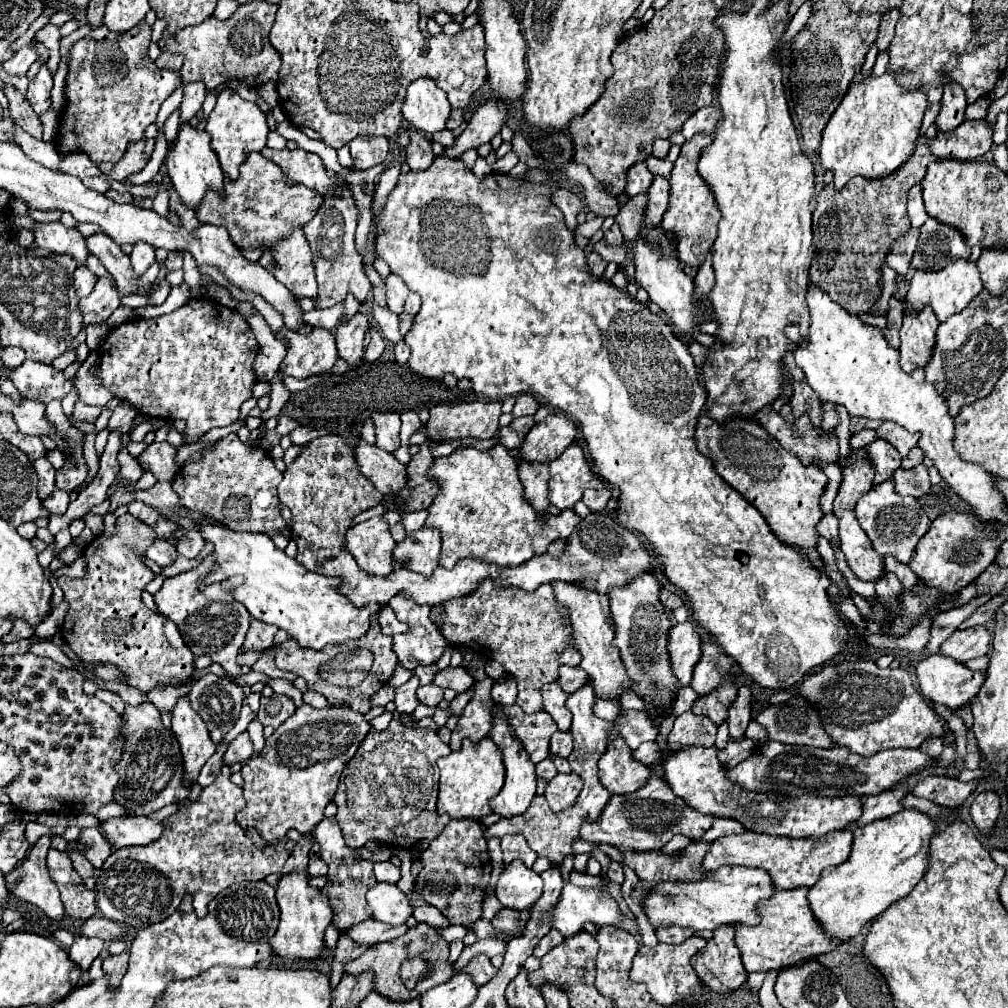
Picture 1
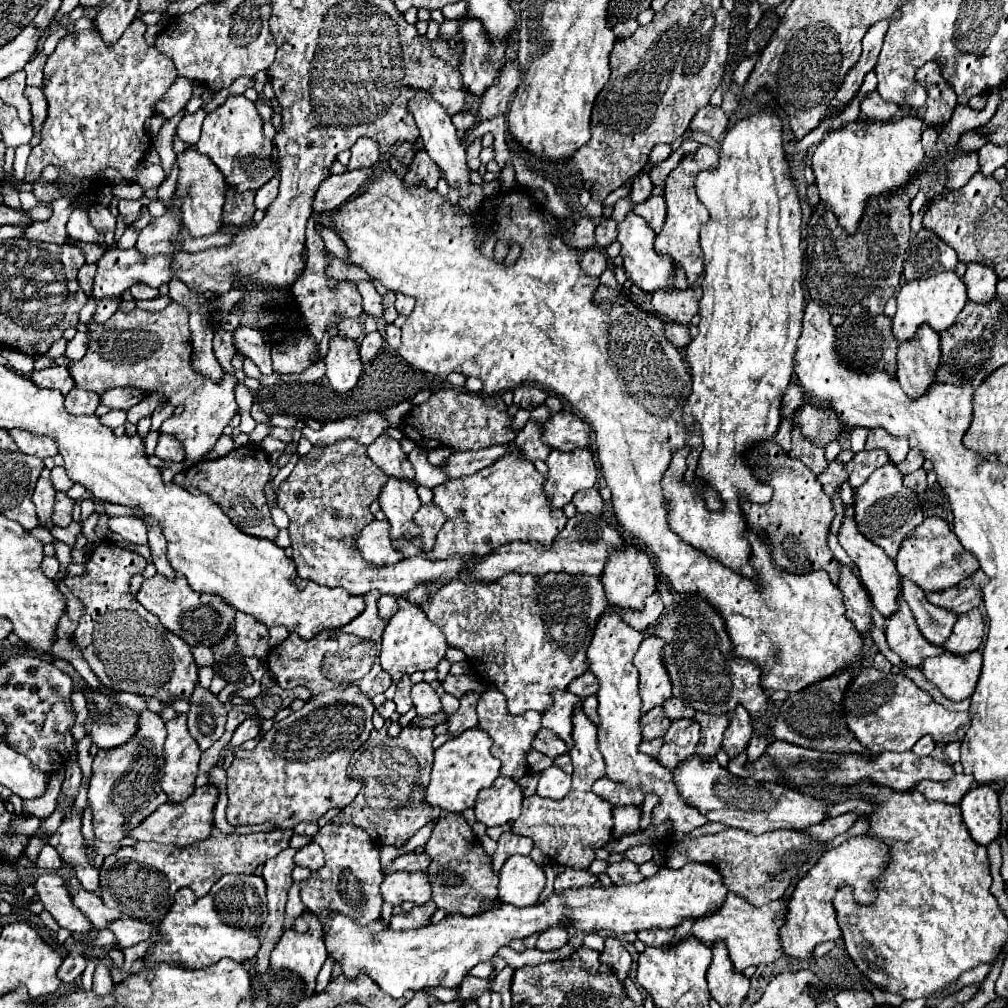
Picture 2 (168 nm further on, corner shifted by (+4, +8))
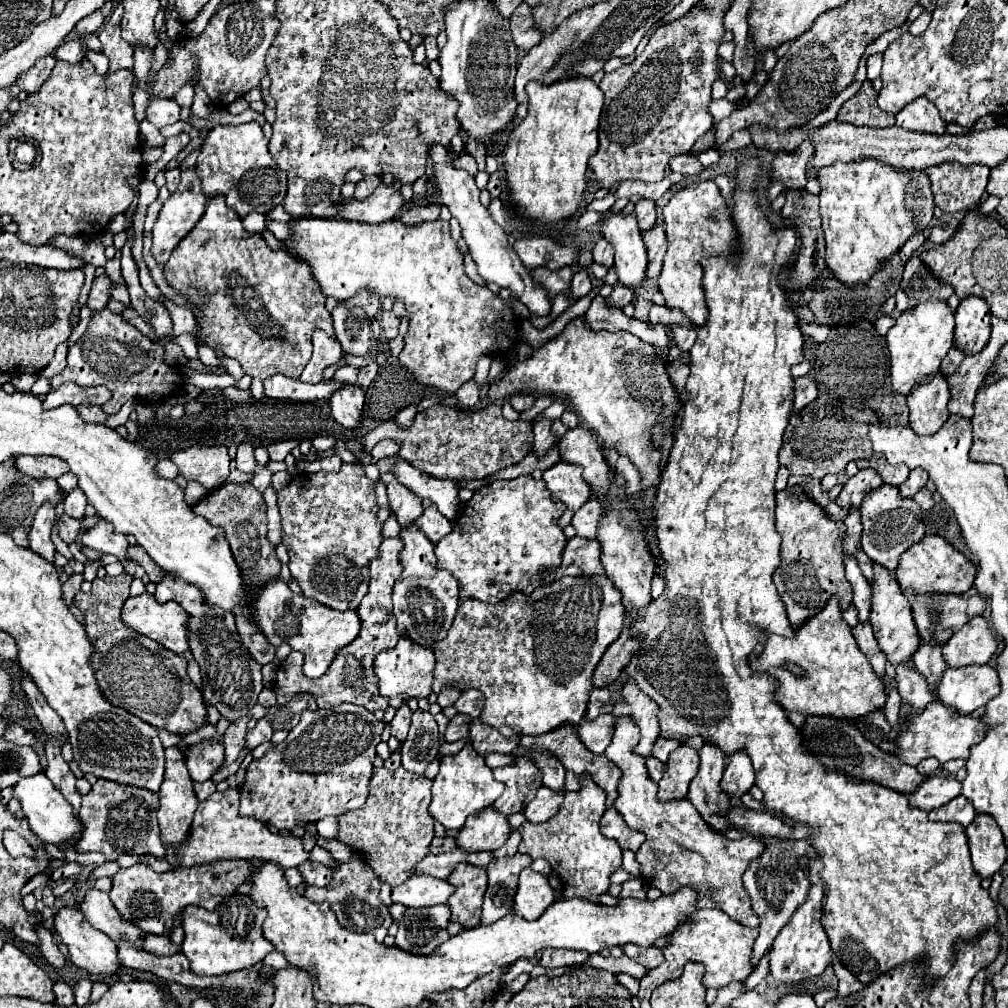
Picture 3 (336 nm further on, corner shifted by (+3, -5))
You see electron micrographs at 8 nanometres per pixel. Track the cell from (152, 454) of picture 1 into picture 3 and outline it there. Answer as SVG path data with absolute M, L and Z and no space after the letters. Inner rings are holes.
M192 446L178 450L170 458L186 480L200 482L206 490L222 486L230 474L230 458L224 446Z

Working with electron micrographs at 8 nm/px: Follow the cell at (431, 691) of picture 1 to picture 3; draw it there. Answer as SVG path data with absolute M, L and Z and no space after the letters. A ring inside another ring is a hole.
M416 710L412 714L410 732L402 744L402 768L414 774L424 774L430 762L440 754L440 732L434 716L430 712Z

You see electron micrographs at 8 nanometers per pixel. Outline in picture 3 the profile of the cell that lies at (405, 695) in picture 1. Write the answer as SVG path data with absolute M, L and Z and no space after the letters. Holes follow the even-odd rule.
M402 704L402 706L398 708L394 720L390 722L392 736L394 736L396 740L400 740L400 742L402 742L402 740L406 738L406 734L408 734L408 728L410 728L410 716L412 716L410 708L408 708L406 704Z

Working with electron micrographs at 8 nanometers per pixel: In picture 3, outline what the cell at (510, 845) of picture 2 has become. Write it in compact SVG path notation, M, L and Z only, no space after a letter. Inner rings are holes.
M514 854L510 858L496 858L488 864L488 890L482 906L482 926L494 924L506 914L512 914L514 892L518 890L518 874L532 864L526 854Z

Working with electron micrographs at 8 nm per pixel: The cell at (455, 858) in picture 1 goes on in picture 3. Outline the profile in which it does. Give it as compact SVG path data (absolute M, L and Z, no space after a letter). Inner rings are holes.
M458 864L450 874L448 882L456 888L448 904L452 910L452 920L468 928L480 924L482 898L486 892L486 870L470 864Z

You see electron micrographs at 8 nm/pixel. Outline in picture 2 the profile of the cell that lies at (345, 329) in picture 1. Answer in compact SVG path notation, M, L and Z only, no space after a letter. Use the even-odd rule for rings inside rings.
M341 333L333 335L329 351L325 355L325 365L327 365L327 379L331 381L335 391L347 393L349 389L353 389L363 369L357 341Z

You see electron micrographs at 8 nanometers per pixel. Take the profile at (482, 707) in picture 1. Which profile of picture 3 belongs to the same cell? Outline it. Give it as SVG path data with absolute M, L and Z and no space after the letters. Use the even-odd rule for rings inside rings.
M456 714L446 726L444 740L446 742L456 742L456 740L462 740L462 738L466 740L468 738L468 726L470 726L470 718L462 716L462 714Z

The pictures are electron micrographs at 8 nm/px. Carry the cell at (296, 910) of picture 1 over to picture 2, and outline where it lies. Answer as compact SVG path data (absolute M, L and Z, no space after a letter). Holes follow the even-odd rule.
M303 911L299 915L309 927L305 933L297 933L293 927L283 931L271 953L273 969L289 969L303 977L309 995L315 989L315 977L327 959L325 939L321 939L321 921L315 913Z

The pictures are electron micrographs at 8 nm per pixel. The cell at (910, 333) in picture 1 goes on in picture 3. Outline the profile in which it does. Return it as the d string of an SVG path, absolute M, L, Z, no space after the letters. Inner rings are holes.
M940 372L928 384L916 386L908 396L910 428L914 428L918 436L932 436L938 432L950 416L946 408L948 400L950 388Z

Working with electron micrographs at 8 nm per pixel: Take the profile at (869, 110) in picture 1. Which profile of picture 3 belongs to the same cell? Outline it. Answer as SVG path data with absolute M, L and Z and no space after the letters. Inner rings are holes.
M880 160L862 162L836 162L818 172L820 182L820 216L826 238L826 268L846 286L862 286L880 270L880 266L916 234L930 226L934 218L934 196L930 192L930 180L920 170L904 170L882 164Z

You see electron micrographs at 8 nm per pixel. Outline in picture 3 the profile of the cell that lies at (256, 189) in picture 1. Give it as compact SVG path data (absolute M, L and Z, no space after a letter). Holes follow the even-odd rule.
M380 184L374 190L374 194L364 202L358 202L354 198L344 200L340 204L340 218L366 222L366 224L380 224L396 218L404 206L406 206L406 200L402 198L398 188Z

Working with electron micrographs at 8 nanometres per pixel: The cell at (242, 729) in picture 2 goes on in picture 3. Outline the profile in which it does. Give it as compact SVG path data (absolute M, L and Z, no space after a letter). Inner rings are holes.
M260 718L258 724L256 724L256 728L250 730L248 736L246 736L246 748L254 750L256 746L260 746L260 744L264 744L264 742L270 742L272 734L274 734L274 730L272 730L270 722L268 722L266 718Z

